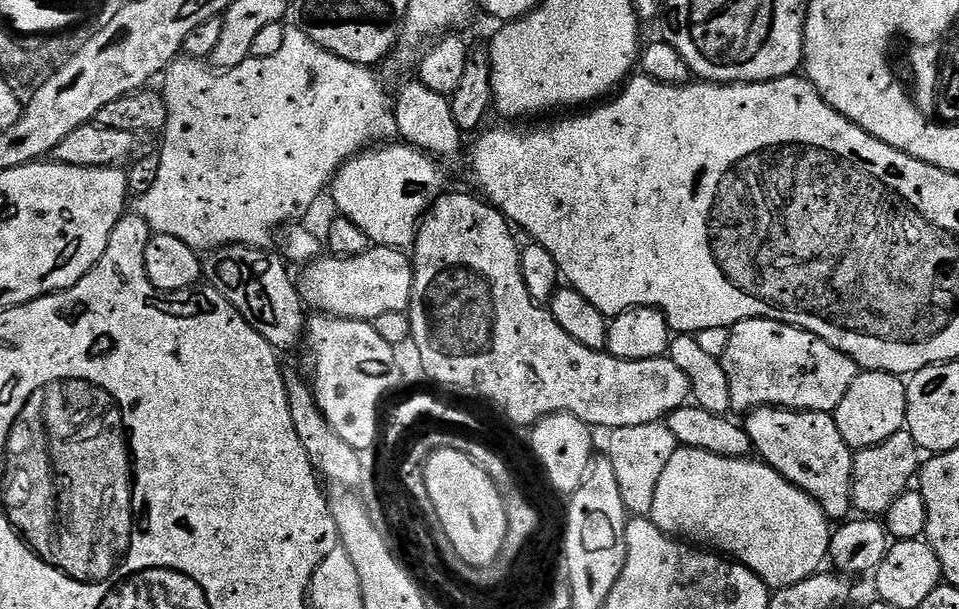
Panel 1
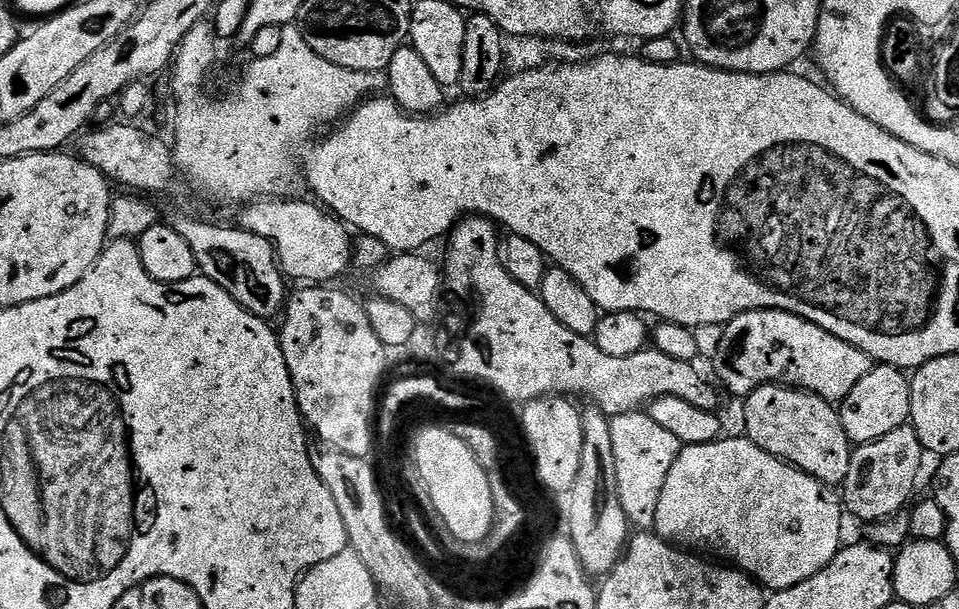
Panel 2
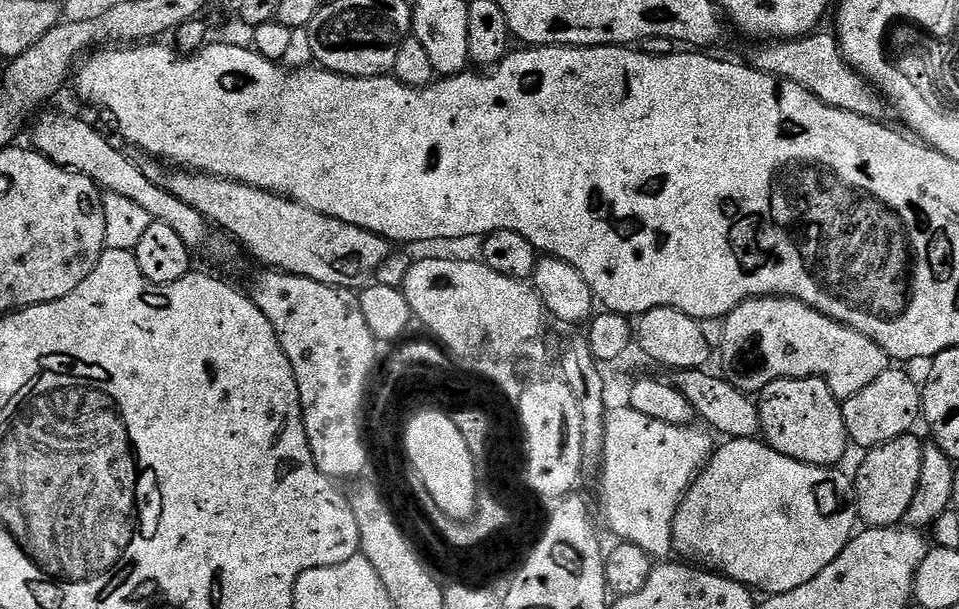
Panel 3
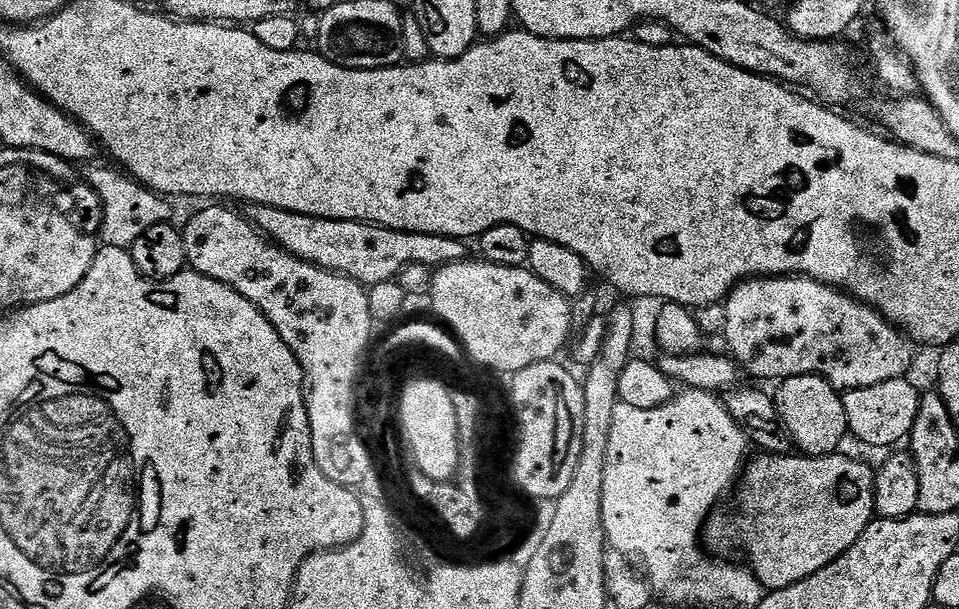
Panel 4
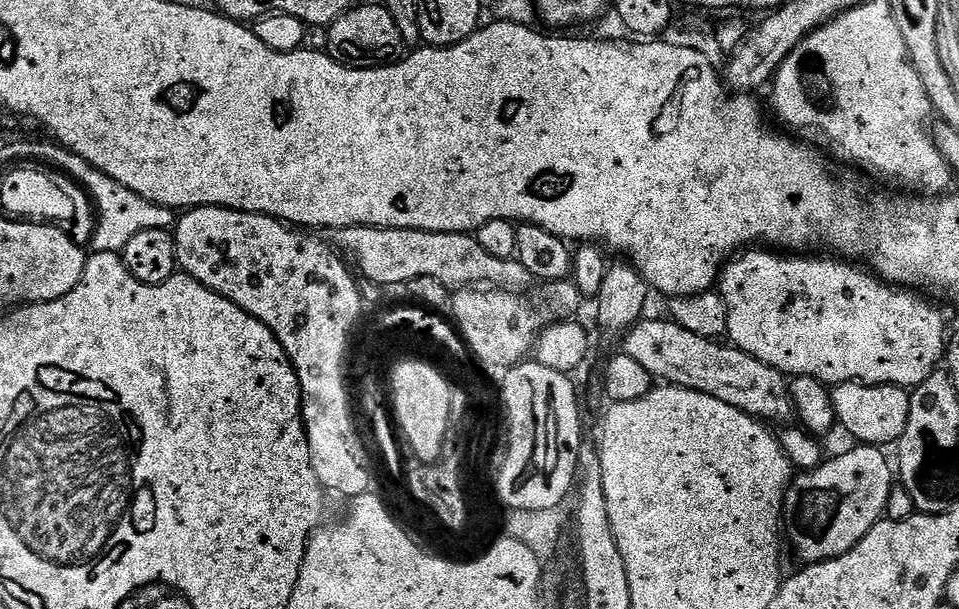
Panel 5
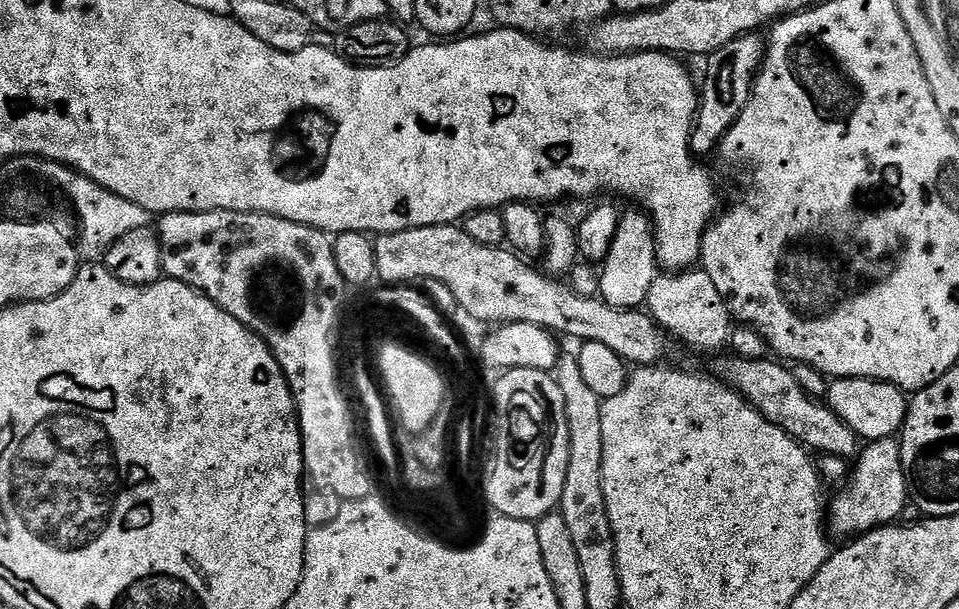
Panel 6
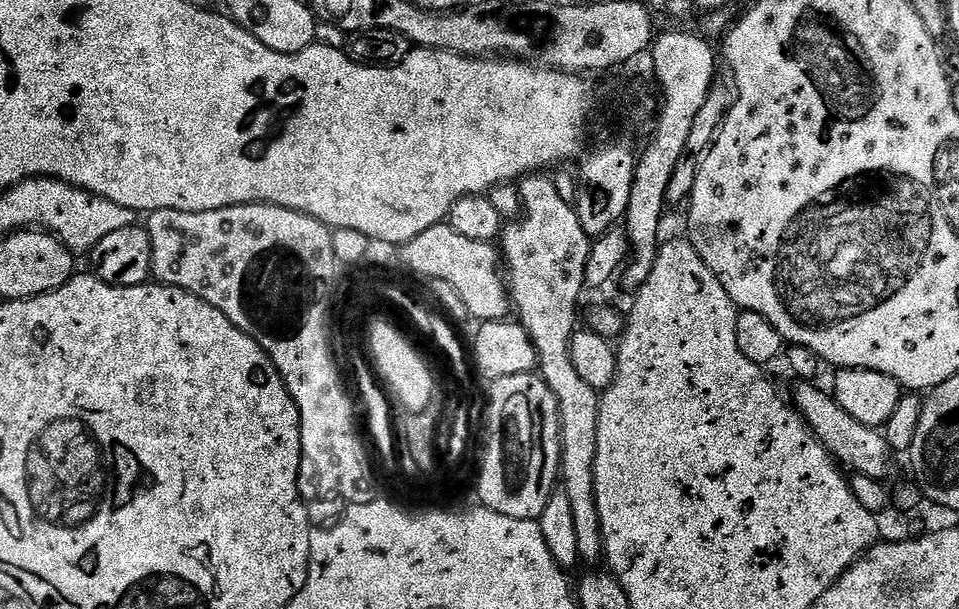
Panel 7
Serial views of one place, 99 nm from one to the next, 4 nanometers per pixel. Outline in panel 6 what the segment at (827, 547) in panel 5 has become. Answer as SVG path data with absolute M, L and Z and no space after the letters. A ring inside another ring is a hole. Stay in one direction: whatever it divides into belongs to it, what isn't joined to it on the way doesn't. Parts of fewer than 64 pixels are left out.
M896 436L865 443L854 460L854 478L855 474L856 481L852 480L847 485L848 492L838 493L833 500L831 497L826 524L833 537L855 538L876 528L891 525L901 519L903 508L910 504L906 474L902 470L900 442Z

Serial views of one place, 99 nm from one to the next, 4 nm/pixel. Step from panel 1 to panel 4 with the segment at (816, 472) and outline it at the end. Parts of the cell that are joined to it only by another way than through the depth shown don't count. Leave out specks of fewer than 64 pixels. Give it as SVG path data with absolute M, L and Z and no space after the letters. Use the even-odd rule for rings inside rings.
M796 375L781 381L774 392L779 423L791 443L805 456L831 456L848 436L843 397L818 375Z

